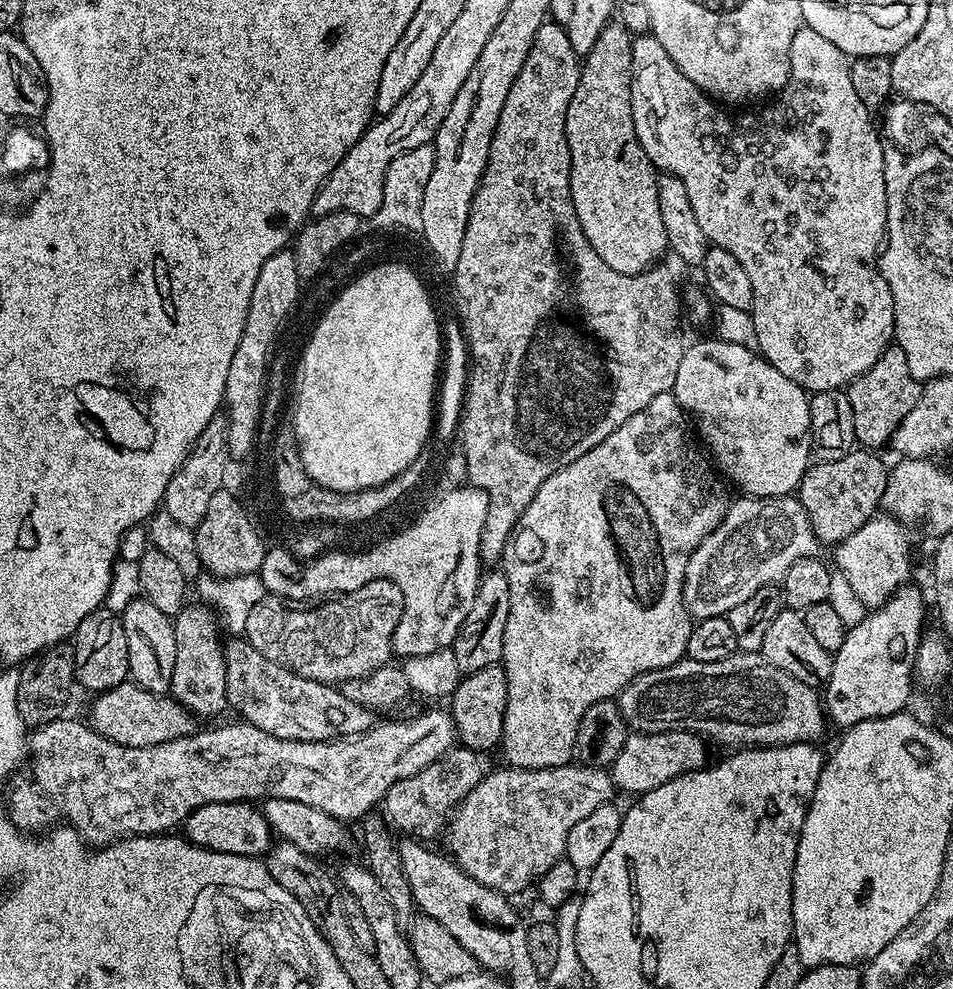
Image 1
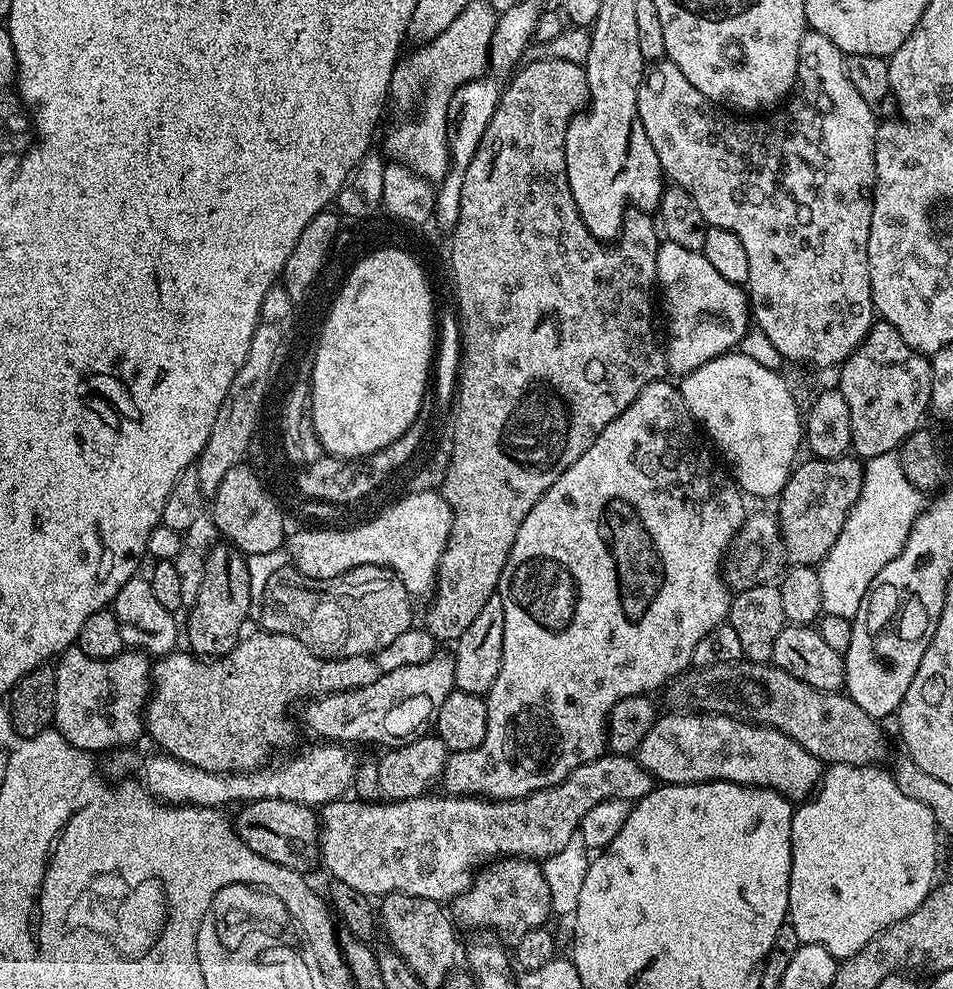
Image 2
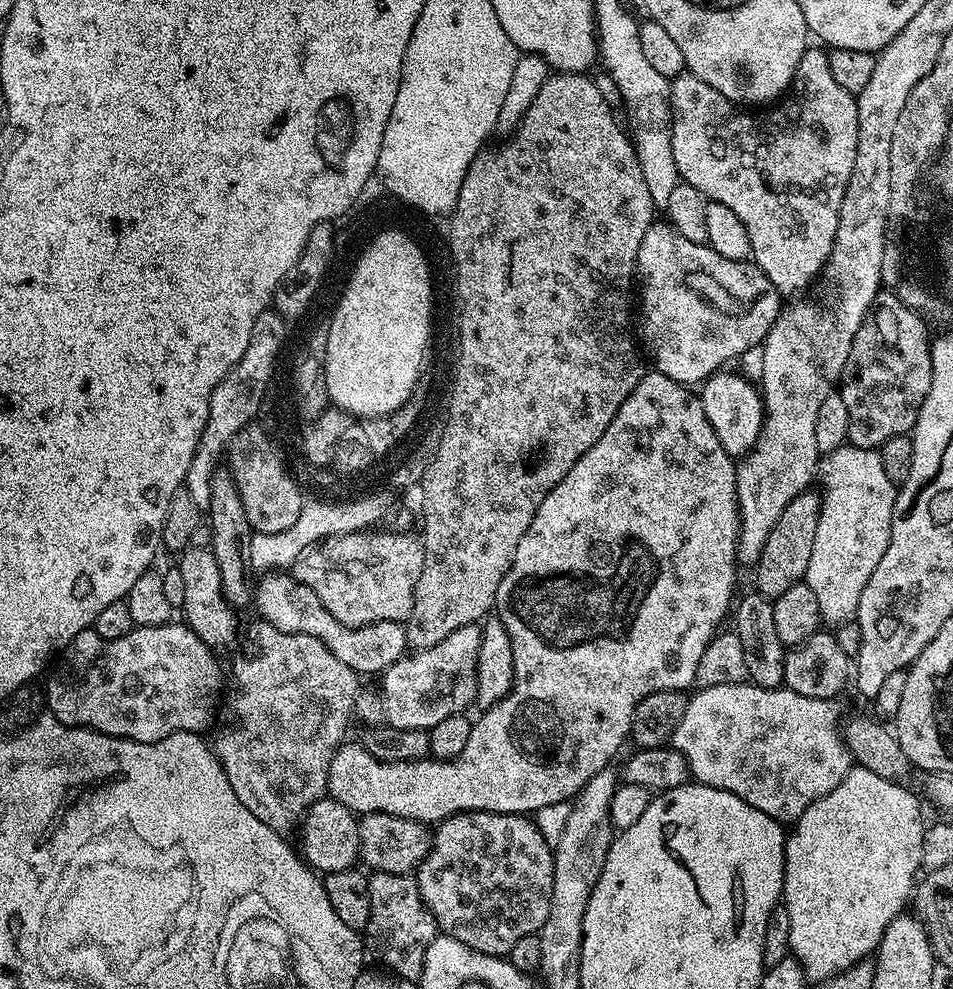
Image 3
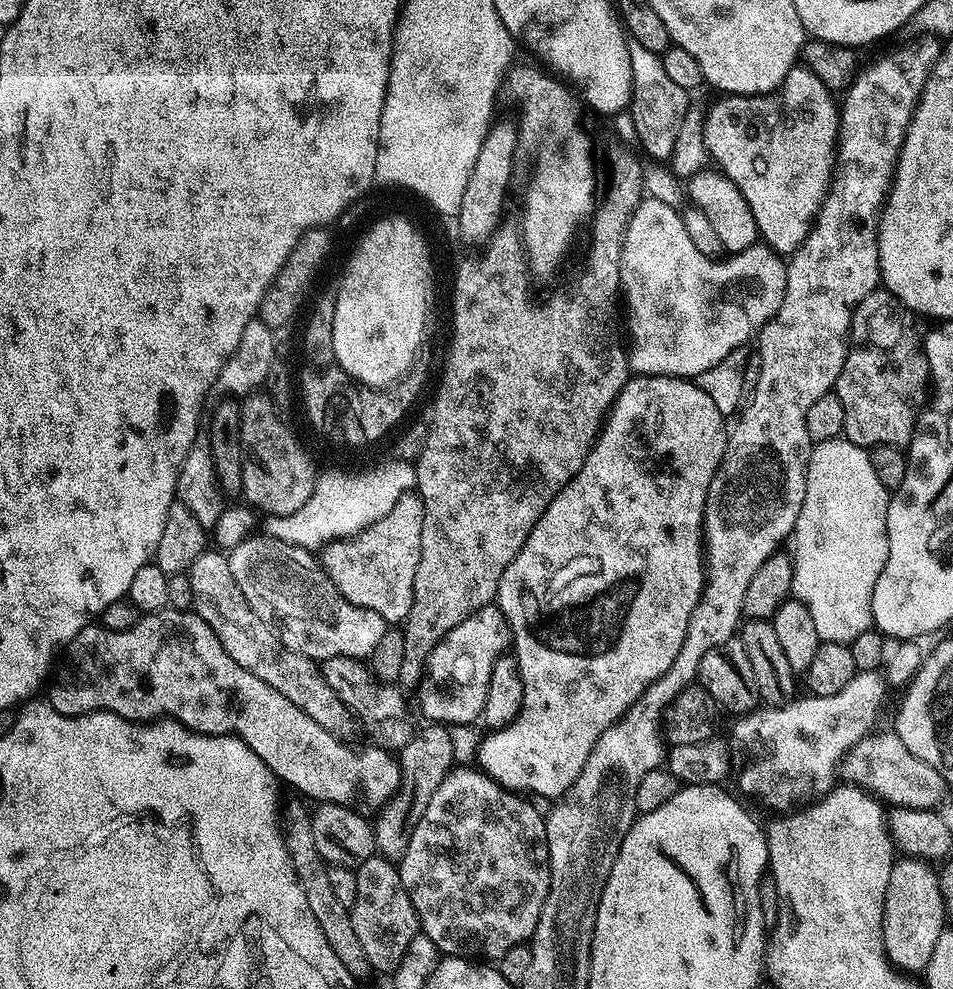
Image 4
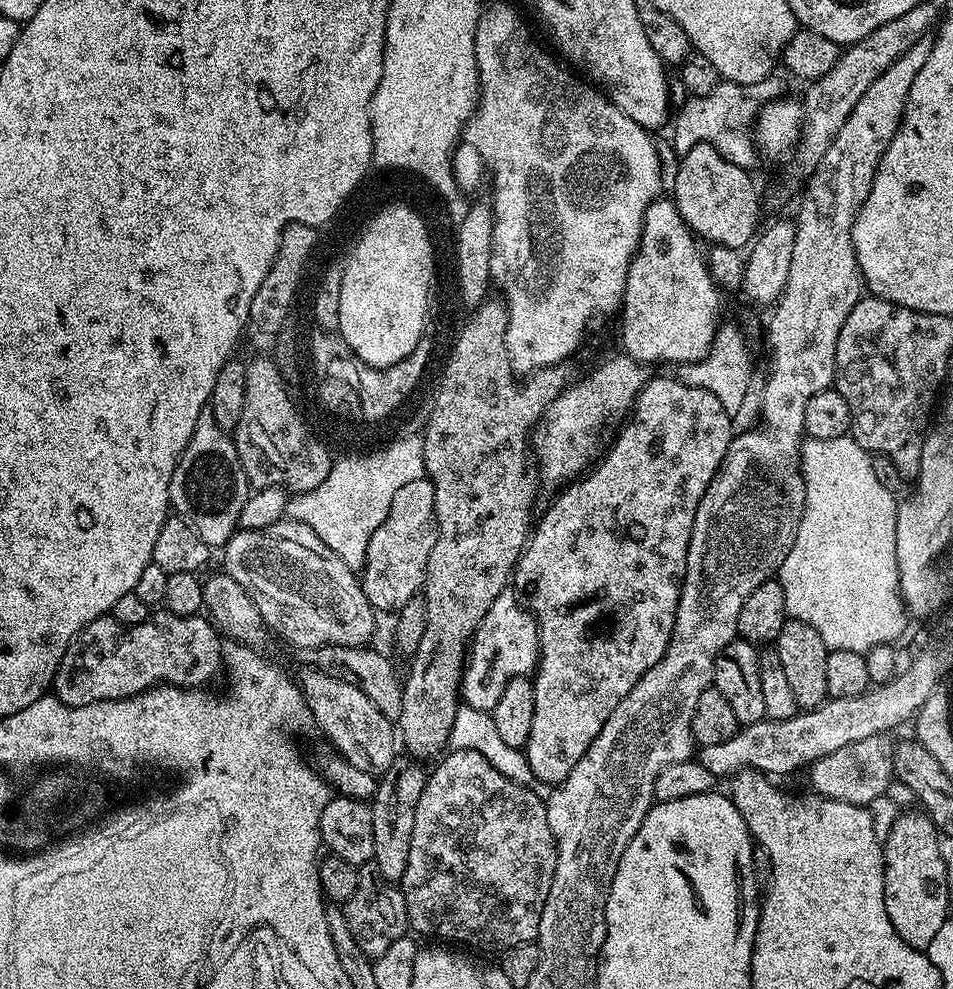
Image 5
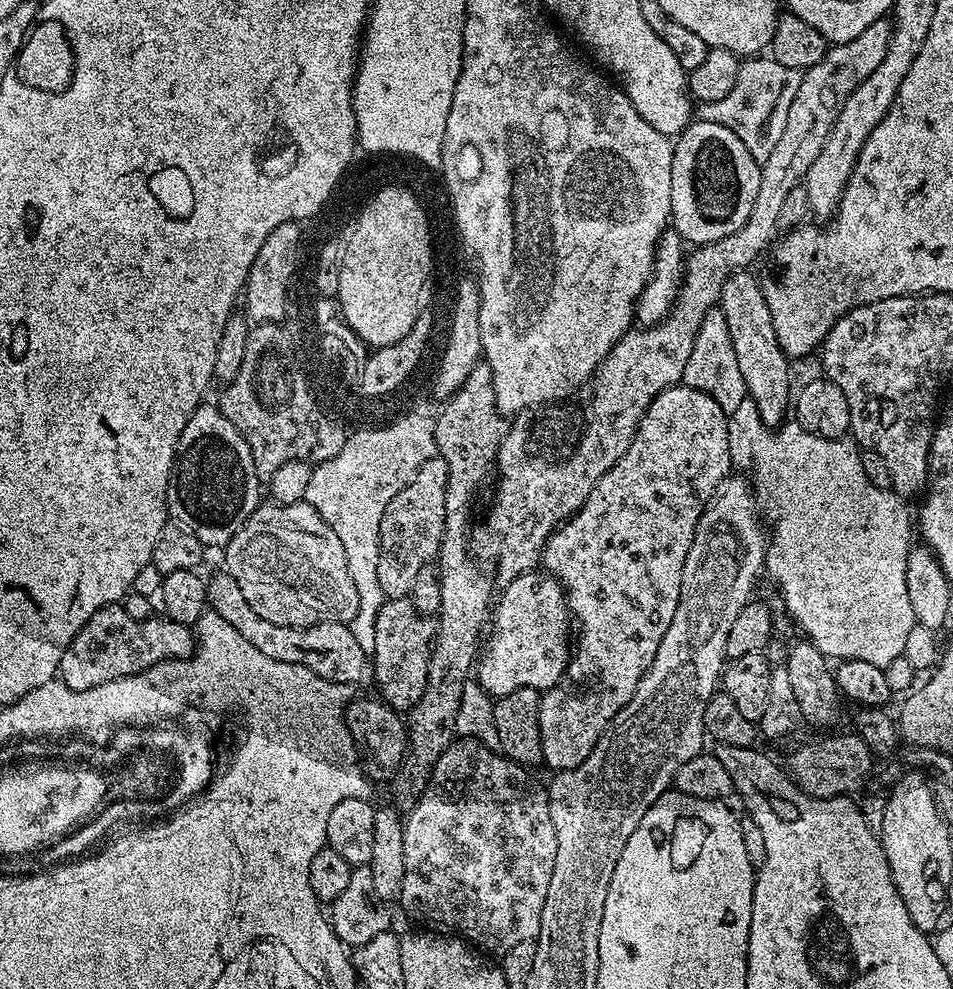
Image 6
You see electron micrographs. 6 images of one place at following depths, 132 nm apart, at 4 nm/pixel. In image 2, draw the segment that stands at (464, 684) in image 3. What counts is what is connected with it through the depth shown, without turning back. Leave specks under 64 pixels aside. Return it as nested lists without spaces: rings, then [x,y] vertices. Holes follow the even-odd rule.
[[[437,654],[414,666],[381,672],[378,679],[361,688],[309,699],[303,705],[304,724],[314,735],[321,736],[321,741],[335,742],[340,746],[396,746],[427,729],[424,727],[435,721],[437,710],[455,688],[453,657]]]

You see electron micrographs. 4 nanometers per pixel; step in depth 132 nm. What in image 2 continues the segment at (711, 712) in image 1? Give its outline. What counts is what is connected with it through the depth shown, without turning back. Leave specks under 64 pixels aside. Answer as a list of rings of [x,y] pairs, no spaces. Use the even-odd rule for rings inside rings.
[[[737,660],[734,664],[719,664],[709,668],[693,667],[676,677],[667,685],[668,700],[673,709],[689,712],[714,712],[717,716],[733,716],[735,720],[743,720],[754,724],[766,724],[776,728],[782,734],[794,738],[798,746],[810,750],[821,762],[821,765],[833,764],[875,764],[884,762],[888,756],[888,740],[880,729],[881,721],[877,717],[866,714],[858,702],[854,702],[843,691],[823,692],[814,686],[806,686],[806,682],[798,682],[794,674],[786,674],[786,670],[769,662],[759,664],[753,660]]]

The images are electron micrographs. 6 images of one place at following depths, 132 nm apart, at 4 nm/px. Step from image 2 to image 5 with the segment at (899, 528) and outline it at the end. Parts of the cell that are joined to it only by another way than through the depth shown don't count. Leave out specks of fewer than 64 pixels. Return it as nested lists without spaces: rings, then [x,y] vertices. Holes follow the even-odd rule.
[[[851,435],[842,438],[826,438],[825,440],[805,439],[800,445],[800,474],[804,477],[804,512],[800,515],[800,525],[794,538],[794,546],[790,546],[790,554],[780,563],[778,579],[782,586],[782,594],[786,600],[785,613],[791,619],[801,620],[814,628],[828,649],[854,650],[869,652],[879,644],[892,644],[904,632],[904,616],[906,609],[900,598],[900,575],[898,574],[898,558],[896,557],[896,509],[898,500],[893,489],[882,486],[878,477],[870,467],[871,455],[864,451]]]

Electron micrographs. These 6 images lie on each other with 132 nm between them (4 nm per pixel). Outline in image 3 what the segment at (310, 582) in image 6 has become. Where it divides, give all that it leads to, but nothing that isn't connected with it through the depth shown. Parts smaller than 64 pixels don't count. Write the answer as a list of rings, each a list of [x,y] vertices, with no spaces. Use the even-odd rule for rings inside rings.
[[[272,570],[264,576],[254,588],[254,608],[261,612],[263,619],[283,632],[297,632],[310,638],[318,638],[328,647],[330,654],[358,674],[376,672],[382,674],[394,662],[405,655],[408,639],[404,633],[404,624],[394,620],[379,620],[373,624],[364,624],[360,628],[336,621],[326,606],[319,600],[314,589],[293,579],[280,570]]]

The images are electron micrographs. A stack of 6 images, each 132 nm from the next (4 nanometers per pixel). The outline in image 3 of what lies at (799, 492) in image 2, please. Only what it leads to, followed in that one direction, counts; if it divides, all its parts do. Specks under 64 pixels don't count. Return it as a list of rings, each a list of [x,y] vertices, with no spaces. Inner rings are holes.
[[[809,490],[798,494],[798,498],[794,498],[794,502],[786,506],[786,510],[782,510],[782,518],[774,522],[774,530],[770,530],[766,546],[762,546],[760,561],[754,565],[755,591],[771,601],[786,594],[790,586],[801,583],[810,566],[810,553],[814,551],[814,532],[818,530],[820,517],[820,496],[814,493],[815,491]]]

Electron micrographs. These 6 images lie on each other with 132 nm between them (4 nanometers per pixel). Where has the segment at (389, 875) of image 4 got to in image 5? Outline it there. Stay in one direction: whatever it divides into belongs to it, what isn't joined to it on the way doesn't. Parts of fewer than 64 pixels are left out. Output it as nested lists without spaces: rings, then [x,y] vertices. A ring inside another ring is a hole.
[[[364,866],[359,869],[358,890],[350,894],[343,904],[346,926],[350,926],[350,934],[354,934],[354,942],[358,942],[360,951],[369,958],[386,954],[392,943],[398,942],[408,931],[406,902],[401,889],[386,878],[374,866]]]

